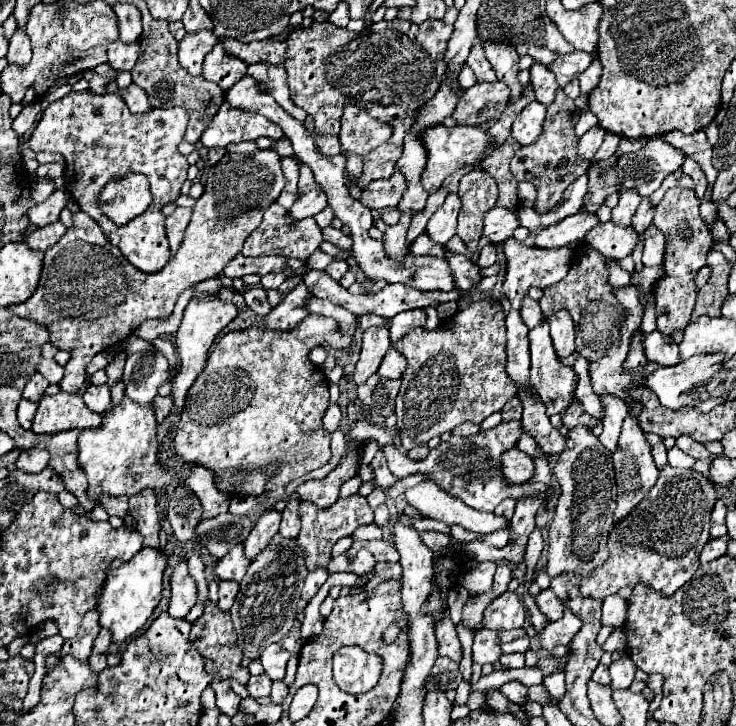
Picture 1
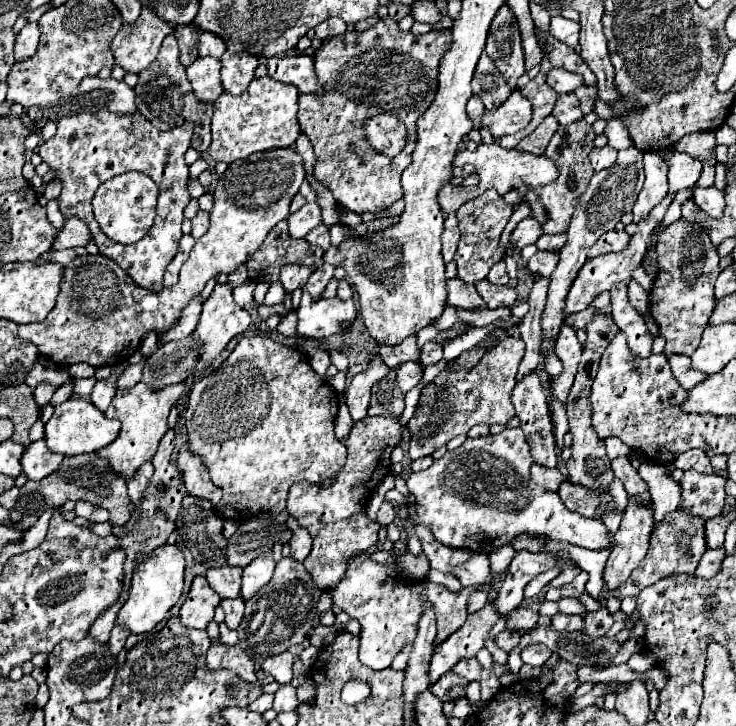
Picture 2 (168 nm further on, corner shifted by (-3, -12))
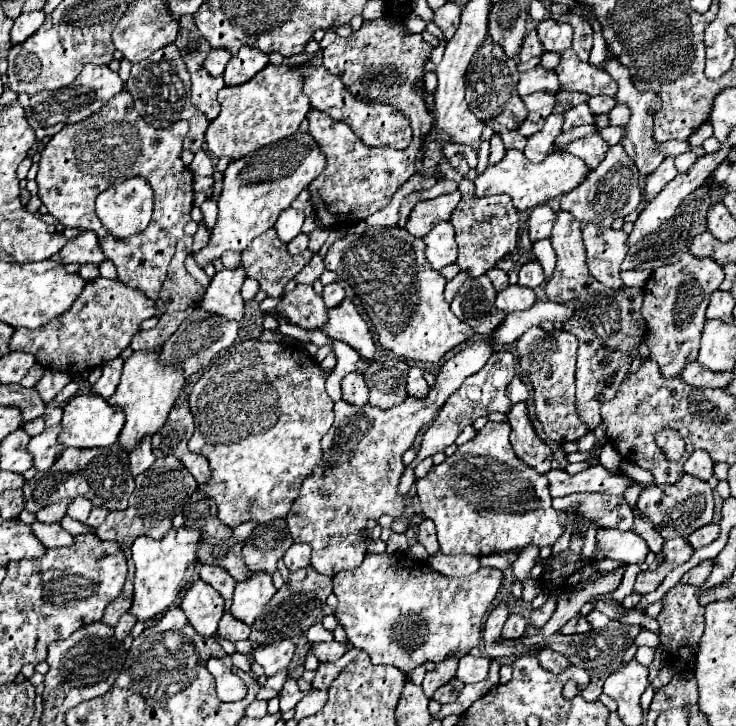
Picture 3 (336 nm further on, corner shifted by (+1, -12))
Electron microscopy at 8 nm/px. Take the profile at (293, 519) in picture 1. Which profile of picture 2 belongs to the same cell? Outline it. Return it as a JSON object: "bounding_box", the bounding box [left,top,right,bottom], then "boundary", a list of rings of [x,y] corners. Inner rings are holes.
{"bounding_box":[288,518,312,562],"boundary":[[[290,518],[288,520],[290,528],[292,528],[292,540],[290,540],[290,556],[298,562],[302,562],[308,554],[310,554],[310,548],[312,548],[312,538],[308,532],[304,532],[304,528],[298,528],[296,526],[296,520]]]}

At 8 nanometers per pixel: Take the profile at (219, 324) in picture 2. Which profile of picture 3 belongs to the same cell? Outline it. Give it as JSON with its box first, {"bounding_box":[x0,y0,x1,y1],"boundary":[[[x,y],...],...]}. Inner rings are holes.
{"bounding_box":[200,268,246,324],"boundary":[[[234,268],[234,270],[220,270],[212,278],[200,308],[208,310],[214,316],[234,320],[238,324],[244,322],[244,300],[240,296],[240,286],[246,278],[244,268]]]}

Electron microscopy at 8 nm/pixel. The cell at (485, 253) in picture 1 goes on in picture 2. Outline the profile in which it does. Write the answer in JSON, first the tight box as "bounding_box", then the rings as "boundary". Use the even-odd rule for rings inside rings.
{"bounding_box":[486,260,510,284],"boundary":[[[504,260],[496,262],[494,268],[488,272],[486,278],[490,280],[490,284],[508,284],[510,278],[508,278],[508,274],[506,274],[506,264],[504,264]]]}

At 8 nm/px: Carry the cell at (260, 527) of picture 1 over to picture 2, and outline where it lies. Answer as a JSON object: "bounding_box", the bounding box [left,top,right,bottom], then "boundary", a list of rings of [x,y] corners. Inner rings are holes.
{"bounding_box":[242,552,274,600],"boundary":[[[272,552],[262,554],[260,558],[252,560],[244,568],[244,576],[242,576],[242,600],[250,600],[260,588],[264,588],[272,580],[272,572],[274,572]]]}

